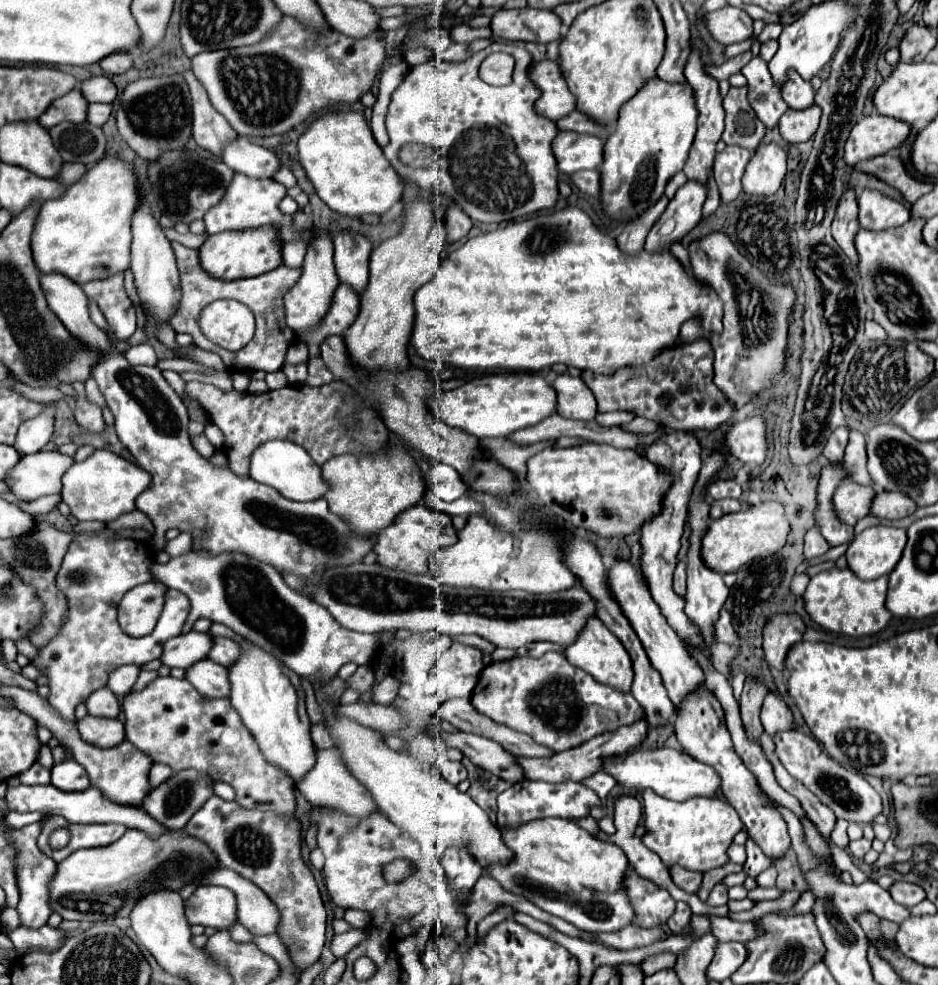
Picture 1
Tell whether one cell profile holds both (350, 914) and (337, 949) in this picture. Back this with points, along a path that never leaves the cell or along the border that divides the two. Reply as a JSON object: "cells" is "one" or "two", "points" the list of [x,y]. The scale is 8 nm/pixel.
{"cells":"two","points":[[352,928],[360,930],[366,929]]}

